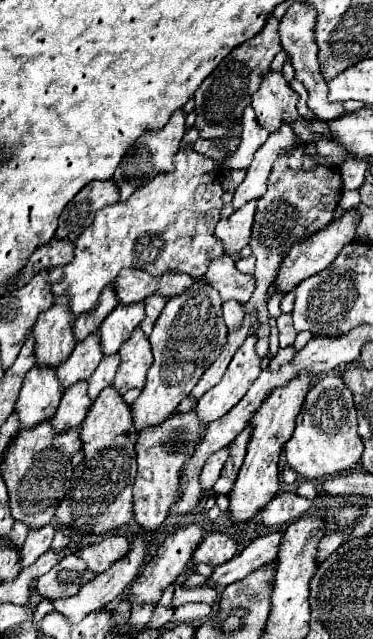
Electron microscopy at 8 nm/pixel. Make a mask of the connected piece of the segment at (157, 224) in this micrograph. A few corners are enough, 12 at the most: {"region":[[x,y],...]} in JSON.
{"region":[[192,145],[108,205],[48,271],[78,317],[126,267],[200,279],[224,253]]}

